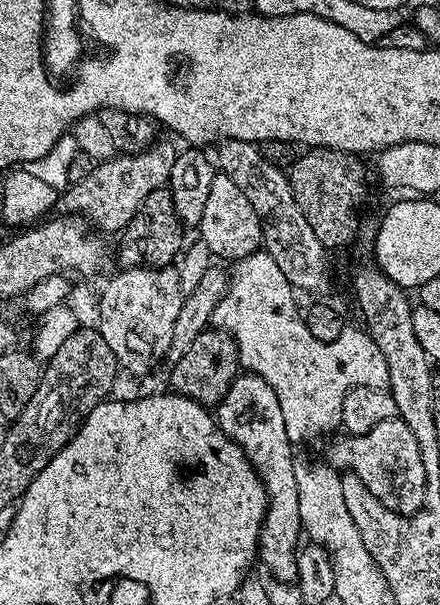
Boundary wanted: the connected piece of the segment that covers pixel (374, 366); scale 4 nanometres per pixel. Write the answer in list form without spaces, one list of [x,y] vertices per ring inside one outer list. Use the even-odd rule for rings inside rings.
[[[261,248],[254,251],[250,256],[239,259],[235,263],[236,271],[231,271],[228,279],[228,291],[222,296],[218,308],[214,308],[211,325],[217,330],[224,330],[231,334],[236,341],[240,353],[241,367],[247,373],[257,374],[264,378],[270,388],[278,396],[278,404],[282,404],[282,417],[286,419],[286,436],[290,436],[293,444],[300,444],[306,438],[312,438],[315,434],[324,434],[327,430],[337,429],[340,426],[342,416],[342,400],[346,400],[346,392],[350,388],[365,386],[366,388],[385,389],[388,385],[388,369],[386,368],[386,356],[374,344],[374,340],[363,328],[346,328],[342,336],[333,342],[307,343],[304,350],[304,359],[299,362],[296,359],[296,346],[292,343],[292,294],[294,287],[282,276],[282,268],[274,264],[274,256],[267,254]],[[300,370],[308,374],[308,382],[300,386]]]

